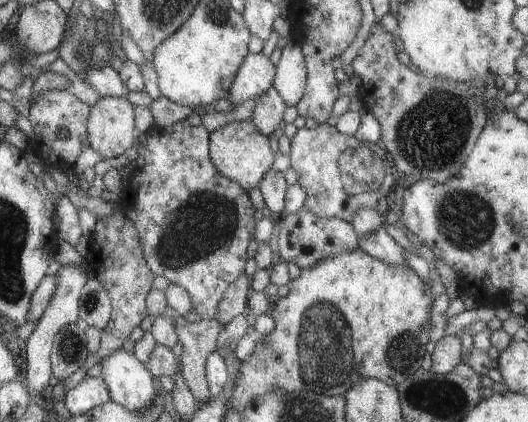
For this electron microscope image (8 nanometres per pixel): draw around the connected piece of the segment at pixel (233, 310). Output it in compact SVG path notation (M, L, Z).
M241 274L238 281L231 284L226 290L225 296L218 305L215 320L219 320L225 326L230 320L239 316L251 291L251 277Z

